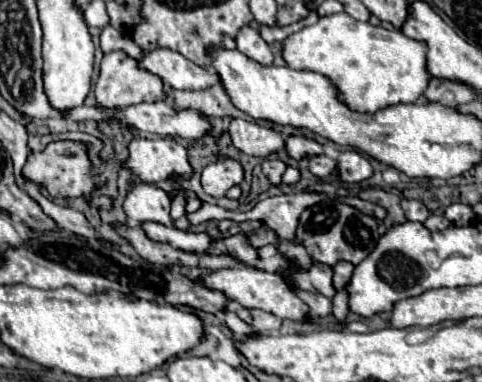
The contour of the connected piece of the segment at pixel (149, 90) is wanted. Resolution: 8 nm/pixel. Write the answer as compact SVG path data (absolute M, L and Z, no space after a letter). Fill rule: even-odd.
M117 50L104 54L104 60L100 64L100 76L96 82L96 100L104 108L120 108L140 102L154 102L164 96L164 84L160 76L154 76L150 72L144 72L140 66L136 66L136 60L130 58L124 51Z

